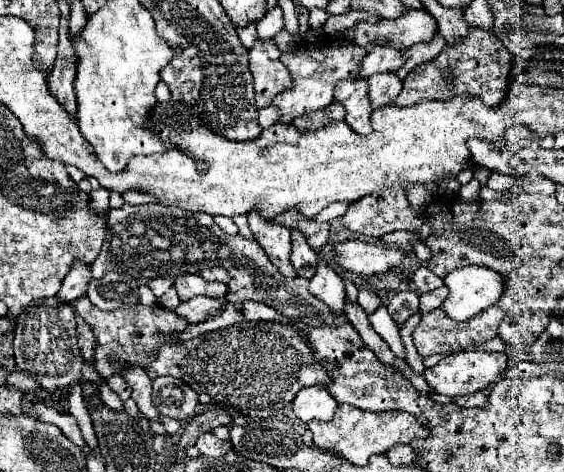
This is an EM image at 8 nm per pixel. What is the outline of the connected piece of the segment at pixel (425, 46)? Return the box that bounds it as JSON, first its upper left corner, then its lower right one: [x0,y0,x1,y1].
[396,33,444,79]

